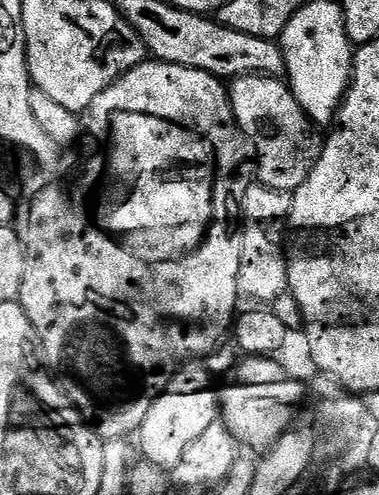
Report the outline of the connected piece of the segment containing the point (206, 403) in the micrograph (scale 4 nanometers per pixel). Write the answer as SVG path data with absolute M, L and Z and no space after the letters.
M189 361L176 372L176 375L166 385L166 389L154 401L154 405L150 405L150 413L146 413L146 421L142 421L138 432L138 440L140 439L140 447L138 443L138 451L140 451L145 460L153 463L165 473L170 473L174 469L174 465L178 465L178 461L182 461L186 449L197 439L200 434L214 425L218 421L218 391L212 388L212 375L201 364L196 361Z

